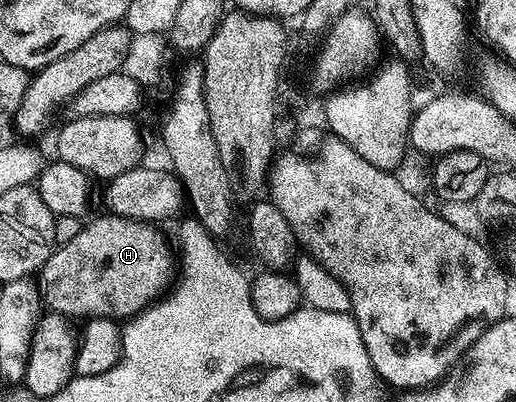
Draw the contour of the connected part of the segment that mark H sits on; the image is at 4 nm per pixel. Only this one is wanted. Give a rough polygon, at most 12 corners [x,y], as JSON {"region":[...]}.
{"region":[[105,216],[46,260],[63,318],[136,317],[166,293],[157,224]]}

